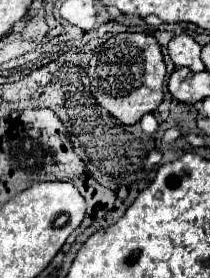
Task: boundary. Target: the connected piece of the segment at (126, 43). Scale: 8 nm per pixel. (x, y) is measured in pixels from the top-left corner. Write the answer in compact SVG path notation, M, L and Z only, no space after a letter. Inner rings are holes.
M121 33L111 37L91 57L89 79L91 79L91 93L105 111L109 111L123 125L137 123L145 113L153 113L163 101L165 63L163 63L163 53L157 39L145 33ZM101 59L107 59L109 63L99 63ZM117 59L119 61L129 59L133 63L117 65L113 63Z

